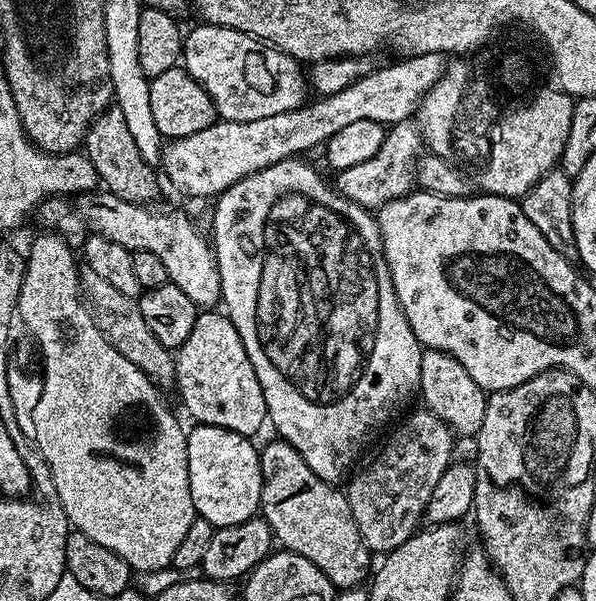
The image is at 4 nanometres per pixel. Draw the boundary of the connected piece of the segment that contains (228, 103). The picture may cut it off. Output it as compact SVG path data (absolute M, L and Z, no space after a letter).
M199 23L183 37L181 59L183 68L209 94L225 122L248 123L292 111L308 96L308 80L297 59L238 29Z

